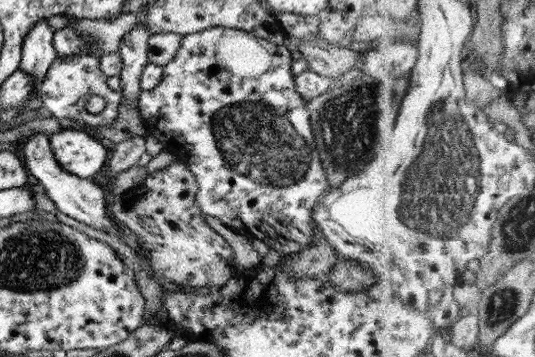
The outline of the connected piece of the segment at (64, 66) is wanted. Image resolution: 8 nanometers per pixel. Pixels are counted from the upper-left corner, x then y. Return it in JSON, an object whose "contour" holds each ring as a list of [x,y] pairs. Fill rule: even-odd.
{"contour":[[[95,54],[77,55],[77,56],[57,56],[49,65],[49,68],[44,74],[44,79],[39,83],[36,90],[36,98],[40,100],[41,107],[47,109],[55,119],[67,118],[67,120],[74,120],[76,124],[84,124],[85,130],[93,130],[91,133],[94,135],[94,130],[101,126],[109,126],[117,116],[117,108],[122,101],[122,94],[119,91],[111,90],[107,86],[107,77],[101,73],[98,65],[99,56]],[[91,96],[99,96],[105,101],[103,112],[98,114],[88,114],[85,110],[85,104]]]}

